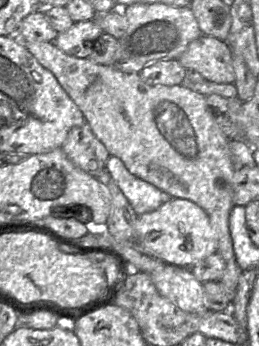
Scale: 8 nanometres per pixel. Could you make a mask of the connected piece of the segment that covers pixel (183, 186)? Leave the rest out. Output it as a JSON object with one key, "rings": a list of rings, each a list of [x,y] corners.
{"rings":[[[23,42],[26,49],[37,59],[37,61],[56,78],[59,85],[66,92],[69,98],[79,107],[85,117],[86,124],[90,127],[96,138],[103,143],[110,156],[119,158],[128,171],[137,178],[152,184],[160,190],[168,193],[173,198],[181,198],[189,200],[200,208],[202,208],[209,217],[211,227],[214,231],[217,240],[216,253],[219,254],[225,261],[225,269],[222,277],[218,282],[222,285],[225,292],[229,293],[229,300],[233,301],[236,295],[239,277],[242,269],[238,266],[233,250],[232,240],[229,233],[229,215],[232,208],[235,206],[232,197],[231,179],[233,178],[236,167],[232,160],[232,155],[229,148],[229,138],[222,132],[221,128],[215,121],[211,108],[206,102],[206,96],[192,91],[182,85],[175,86],[151,86],[143,82],[138,73],[125,73],[113,66],[104,66],[91,61],[88,58],[81,59],[70,56],[60,50],[53,42]]]}

